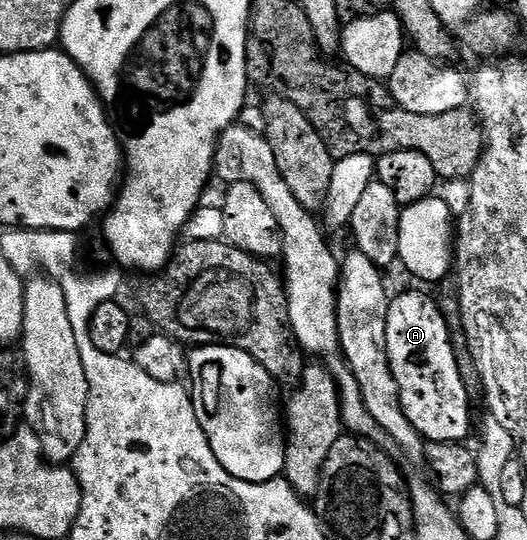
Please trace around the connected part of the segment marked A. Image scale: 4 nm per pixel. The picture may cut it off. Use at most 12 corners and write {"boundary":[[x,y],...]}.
{"boundary":[[434,297],[390,299],[387,355],[401,408],[427,442],[471,430]]}

